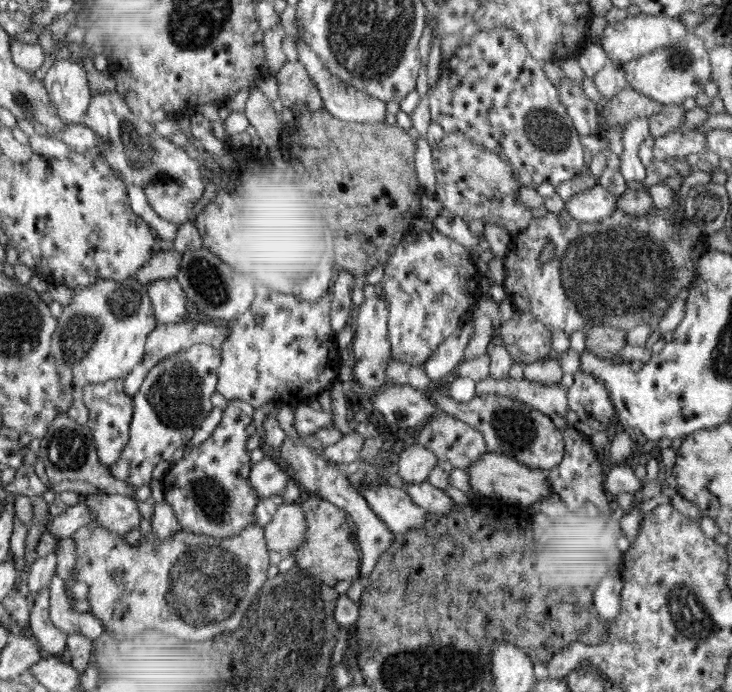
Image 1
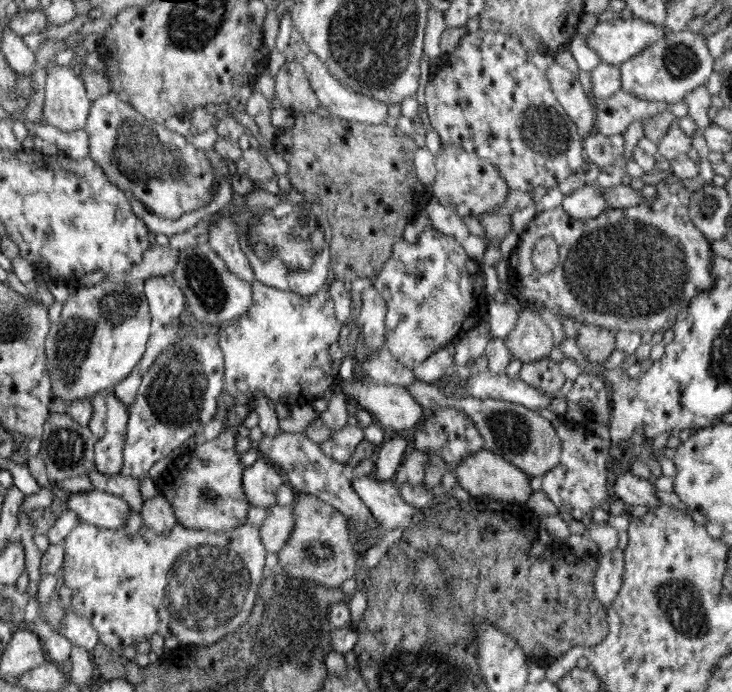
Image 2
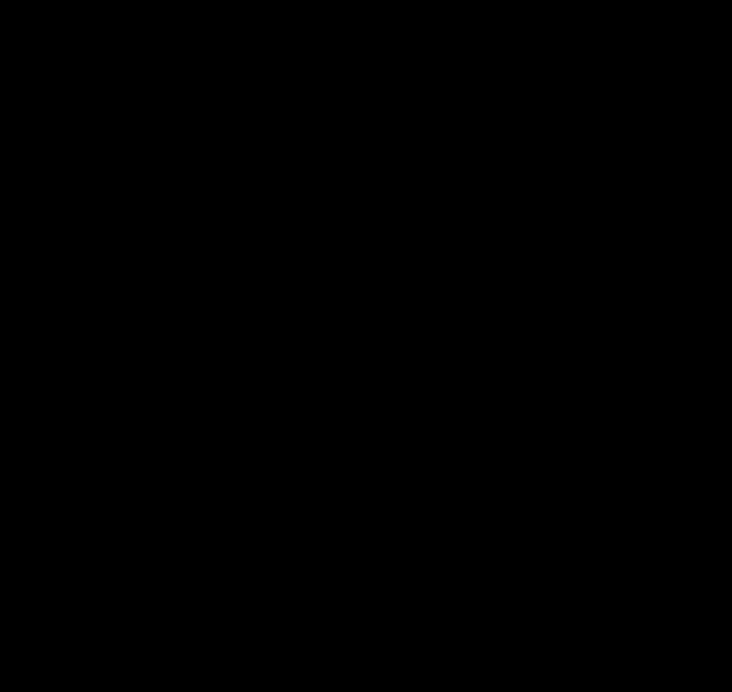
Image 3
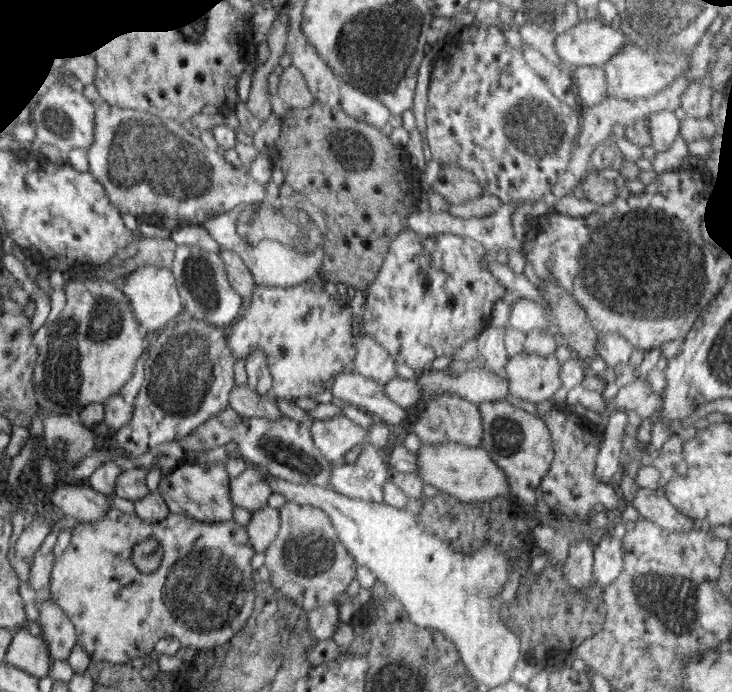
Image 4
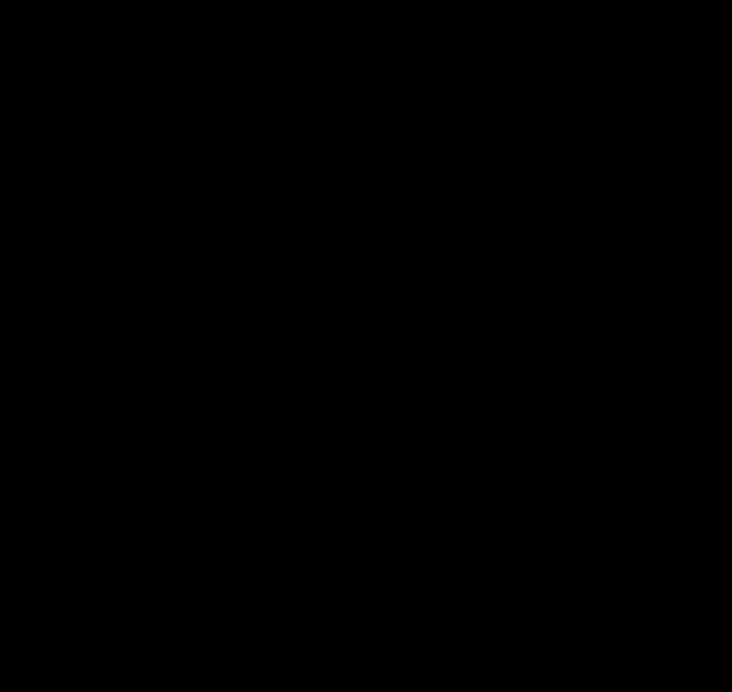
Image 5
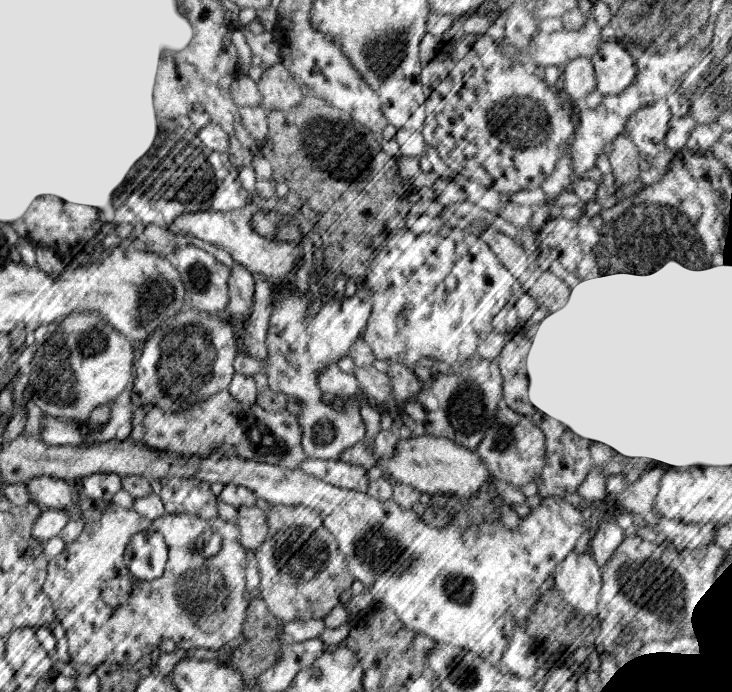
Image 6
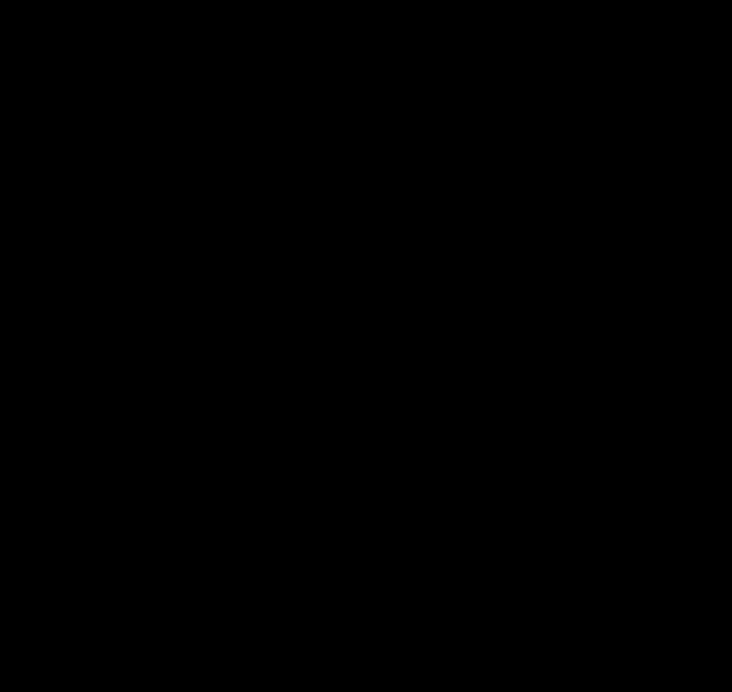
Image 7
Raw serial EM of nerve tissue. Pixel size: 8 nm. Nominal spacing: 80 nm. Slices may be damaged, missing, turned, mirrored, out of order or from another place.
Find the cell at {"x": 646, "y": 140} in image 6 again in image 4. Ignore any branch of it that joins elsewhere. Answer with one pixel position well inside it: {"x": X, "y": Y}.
{"x": 664, "y": 127}

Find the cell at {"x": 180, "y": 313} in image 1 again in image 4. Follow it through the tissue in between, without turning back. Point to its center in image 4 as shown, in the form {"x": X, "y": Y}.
{"x": 153, "y": 291}

